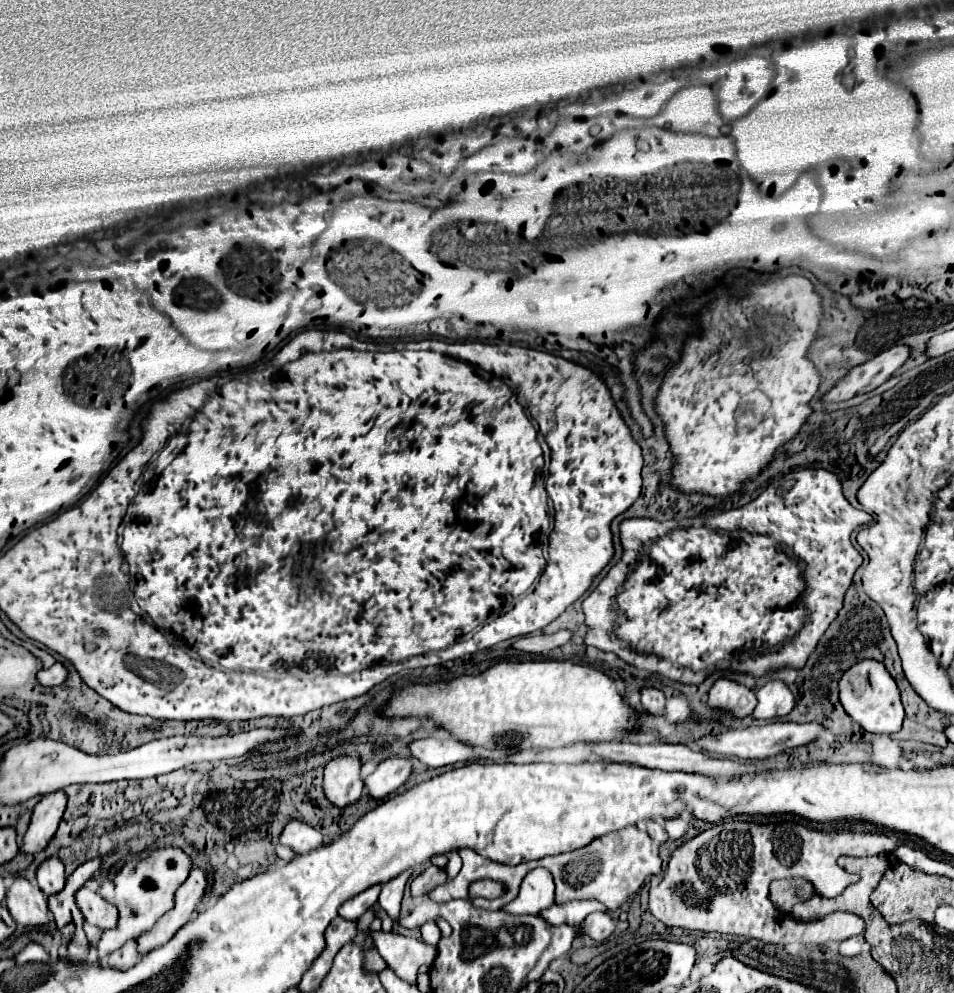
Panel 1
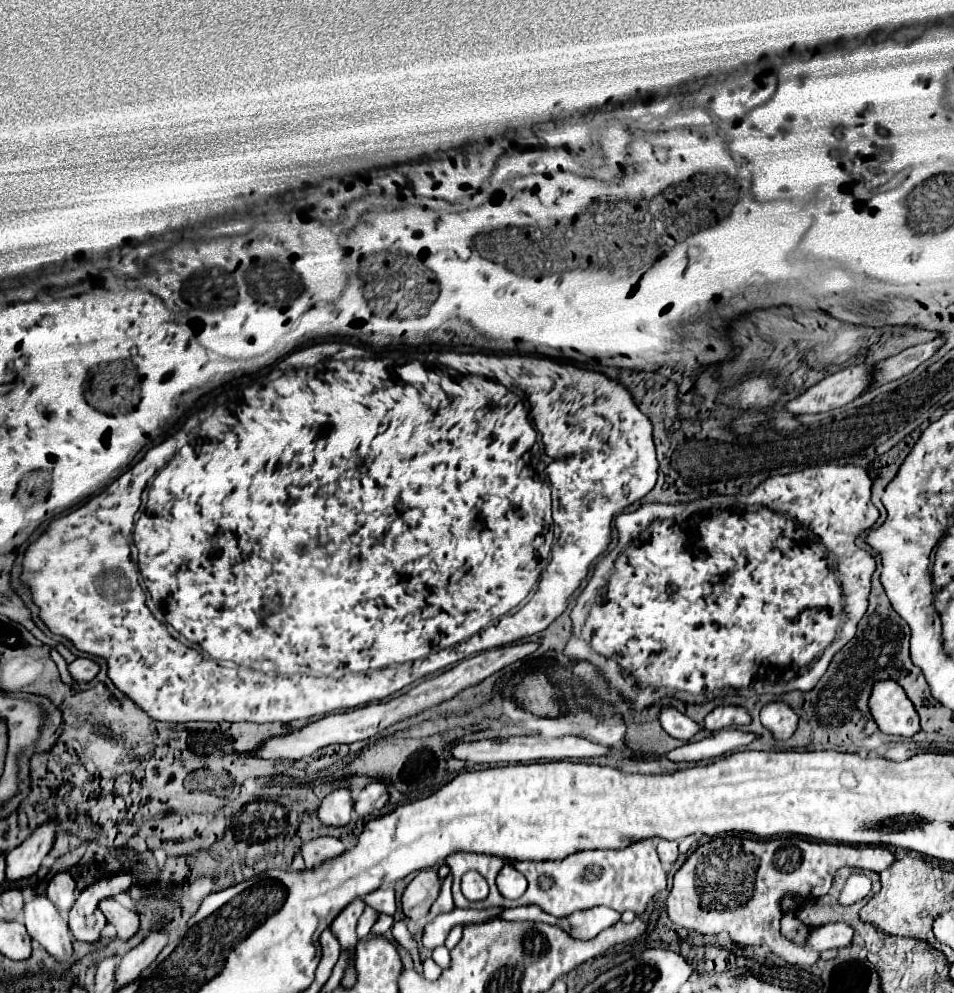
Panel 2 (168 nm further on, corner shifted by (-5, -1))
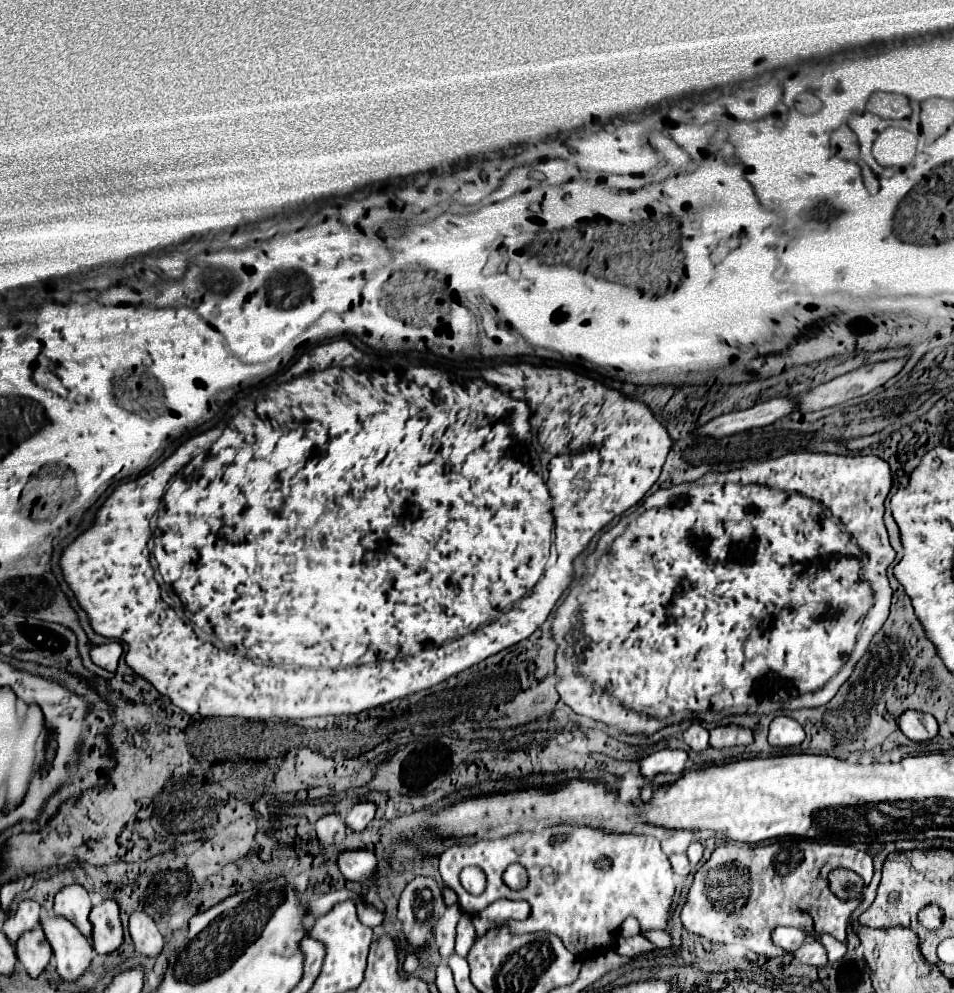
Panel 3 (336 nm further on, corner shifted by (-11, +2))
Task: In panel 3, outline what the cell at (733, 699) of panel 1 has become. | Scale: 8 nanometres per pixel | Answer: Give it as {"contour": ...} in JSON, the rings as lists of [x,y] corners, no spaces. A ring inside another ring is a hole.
{"contour":[[[715,727],[711,731],[711,741],[709,745],[713,749],[725,749],[725,747],[735,747],[735,745],[751,745],[753,743],[753,733],[745,727]]]}

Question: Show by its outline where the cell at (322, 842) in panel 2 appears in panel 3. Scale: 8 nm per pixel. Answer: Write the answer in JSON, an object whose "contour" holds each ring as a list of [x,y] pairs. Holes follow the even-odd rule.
{"contour":[[[345,851],[339,855],[339,867],[345,879],[357,881],[361,885],[375,885],[379,871],[379,861],[371,851]]]}

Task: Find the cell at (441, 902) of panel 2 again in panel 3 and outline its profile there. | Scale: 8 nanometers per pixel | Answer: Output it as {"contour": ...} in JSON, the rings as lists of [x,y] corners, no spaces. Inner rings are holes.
{"contour":[[[451,905],[437,921],[433,937],[435,937],[439,955],[443,957],[443,961],[447,961],[449,955],[453,955],[453,951],[455,951],[455,927],[457,927],[459,917],[461,917],[461,909],[457,905]]]}

